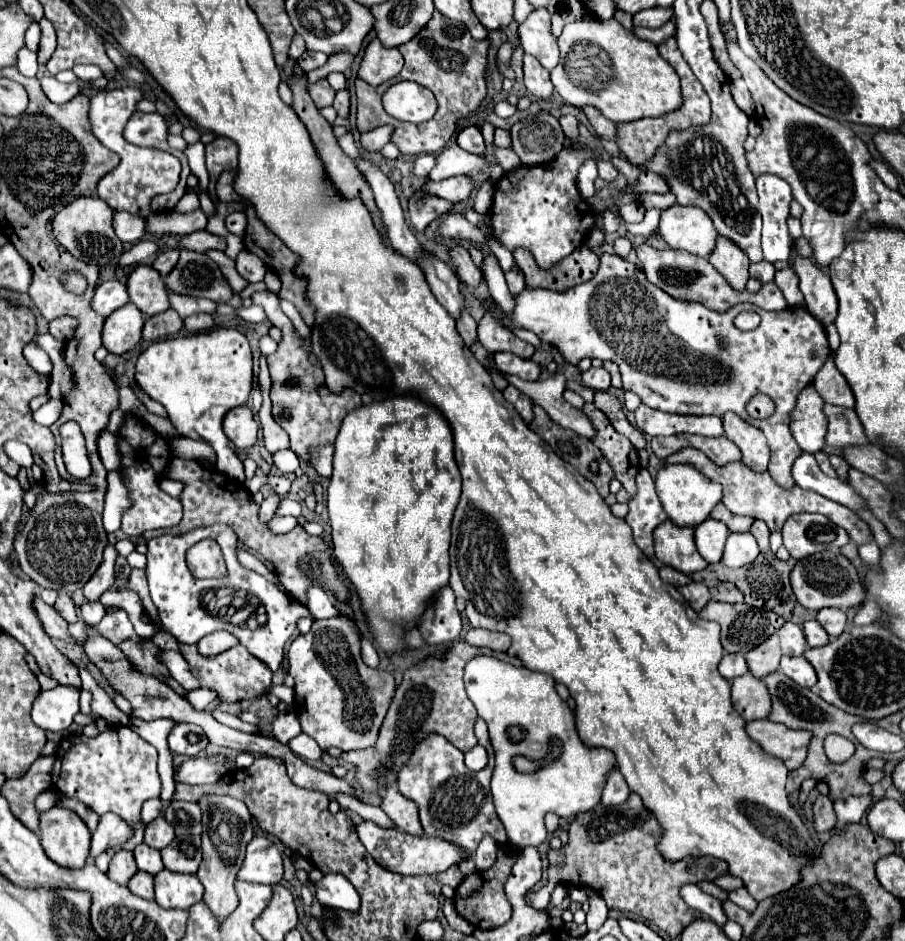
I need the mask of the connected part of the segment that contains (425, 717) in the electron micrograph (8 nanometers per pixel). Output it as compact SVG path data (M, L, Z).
M455 642L453 646L449 646L443 658L425 658L415 666L411 666L405 672L403 682L397 686L397 692L381 726L377 744L371 750L351 750L343 754L345 762L357 766L357 780L365 792L379 792L383 796L387 784L395 782L397 772L409 758L411 750L431 732L447 736L447 740L461 752L469 752L477 744L473 732L477 712L473 702L467 698L463 690L463 666L475 654L489 654L501 658L503 662L519 662L519 666L523 666L517 656L509 656L505 652L493 652L487 648L475 648L467 642Z

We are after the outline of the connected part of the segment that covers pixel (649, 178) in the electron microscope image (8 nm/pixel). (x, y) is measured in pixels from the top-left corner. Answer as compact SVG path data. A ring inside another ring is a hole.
M641 170L639 178L637 178L637 192L665 194L665 192L669 192L669 186L667 186L667 182L659 174L649 172L649 170Z

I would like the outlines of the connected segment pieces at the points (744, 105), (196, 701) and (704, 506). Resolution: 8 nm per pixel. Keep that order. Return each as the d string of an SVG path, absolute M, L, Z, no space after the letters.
M743 79L731 81L731 94L737 106L751 117L755 108L750 92Z
M205 688L187 692L187 700L191 700L197 710L209 710L209 708L213 708L213 706L219 704L217 692L215 690L205 690Z
M667 464L657 472L655 478L657 484L657 496L669 516L671 522L679 526L699 526L703 520L709 518L711 510L717 502L721 502L721 484L705 478L695 466L691 464Z

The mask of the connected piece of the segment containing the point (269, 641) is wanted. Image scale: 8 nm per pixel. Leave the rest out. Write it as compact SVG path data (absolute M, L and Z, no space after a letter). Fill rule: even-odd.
M227 524L201 526L179 536L163 534L151 538L147 542L149 552L145 574L149 582L151 600L157 608L157 622L181 644L197 644L203 636L223 628L237 636L237 640L253 656L257 656L275 672L283 660L283 648L295 632L299 618L311 618L313 622L316 618L307 610L307 606L291 600L287 594L281 594L277 586L271 584L267 578L243 568L237 560L235 544L237 536L233 534L233 530L229 530ZM205 538L215 540L223 550L228 572L225 580L199 580L189 572L185 564L185 552Z

